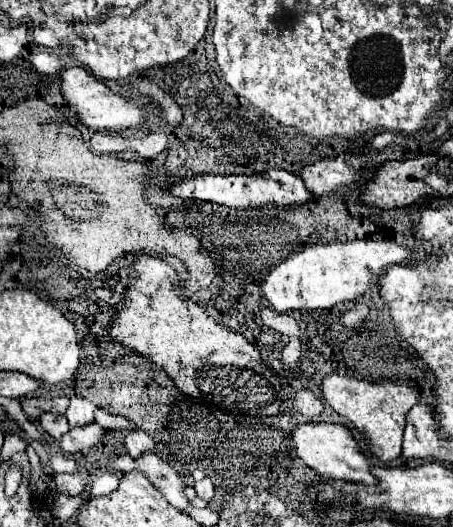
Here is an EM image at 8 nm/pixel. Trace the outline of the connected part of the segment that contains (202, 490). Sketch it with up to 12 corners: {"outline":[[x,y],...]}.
{"outline":[[206,476],[193,486],[196,495],[204,501],[212,501],[215,488]]}

